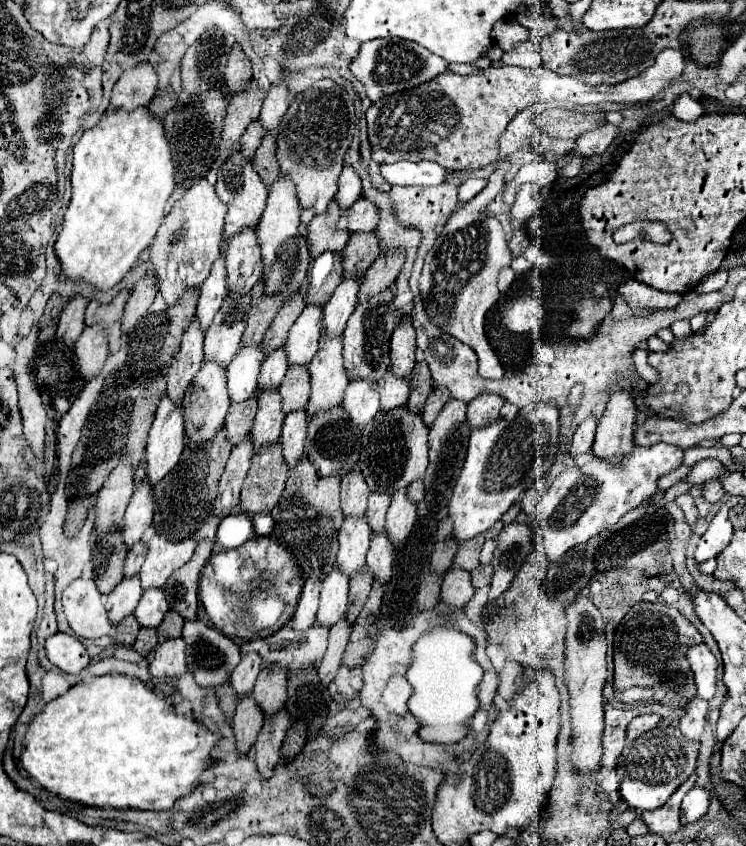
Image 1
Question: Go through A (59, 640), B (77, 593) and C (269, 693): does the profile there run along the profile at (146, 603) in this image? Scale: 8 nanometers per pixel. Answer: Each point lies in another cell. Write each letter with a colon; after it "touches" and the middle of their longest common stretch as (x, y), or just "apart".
A: apart
B: apart
C: apart

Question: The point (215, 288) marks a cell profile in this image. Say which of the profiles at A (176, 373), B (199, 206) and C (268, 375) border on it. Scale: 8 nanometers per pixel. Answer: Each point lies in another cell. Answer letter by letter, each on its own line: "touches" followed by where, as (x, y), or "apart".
A: touches (199, 325)
B: touches (210, 271)
C: apart

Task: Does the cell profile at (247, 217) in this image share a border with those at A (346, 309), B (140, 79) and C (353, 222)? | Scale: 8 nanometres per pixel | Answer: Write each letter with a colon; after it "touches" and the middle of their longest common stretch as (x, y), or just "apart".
A: apart
B: apart
C: apart

